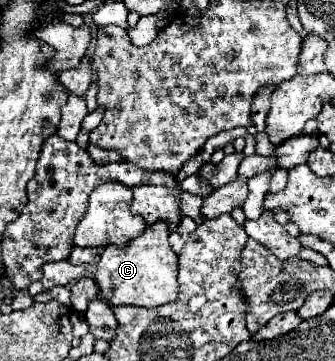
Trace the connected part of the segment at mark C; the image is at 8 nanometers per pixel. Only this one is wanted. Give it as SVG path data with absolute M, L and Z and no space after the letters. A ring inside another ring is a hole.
M155 222L145 228L143 234L129 240L123 246L107 246L97 264L97 286L103 298L113 304L131 304L131 306L161 306L177 300L177 254L169 244L169 228L165 222Z

